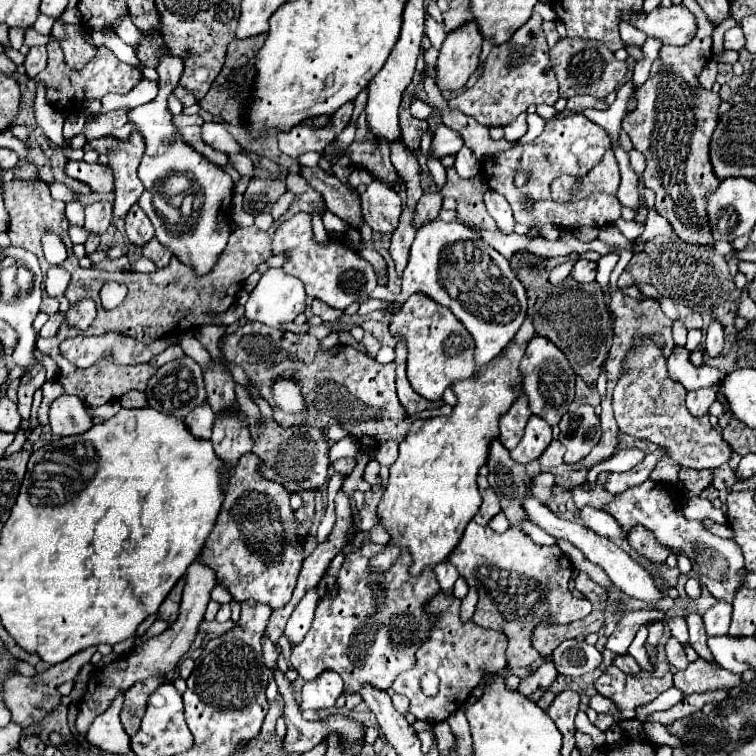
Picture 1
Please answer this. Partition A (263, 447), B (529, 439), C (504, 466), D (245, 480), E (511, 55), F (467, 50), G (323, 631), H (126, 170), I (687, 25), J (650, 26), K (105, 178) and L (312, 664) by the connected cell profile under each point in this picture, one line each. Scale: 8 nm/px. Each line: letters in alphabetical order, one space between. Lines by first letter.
A
B
C
D
E
F
G L
H
I J
K

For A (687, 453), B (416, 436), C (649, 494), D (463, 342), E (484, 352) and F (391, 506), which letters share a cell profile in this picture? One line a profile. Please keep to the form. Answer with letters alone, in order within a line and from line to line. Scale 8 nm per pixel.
A
B F
C
D
E

